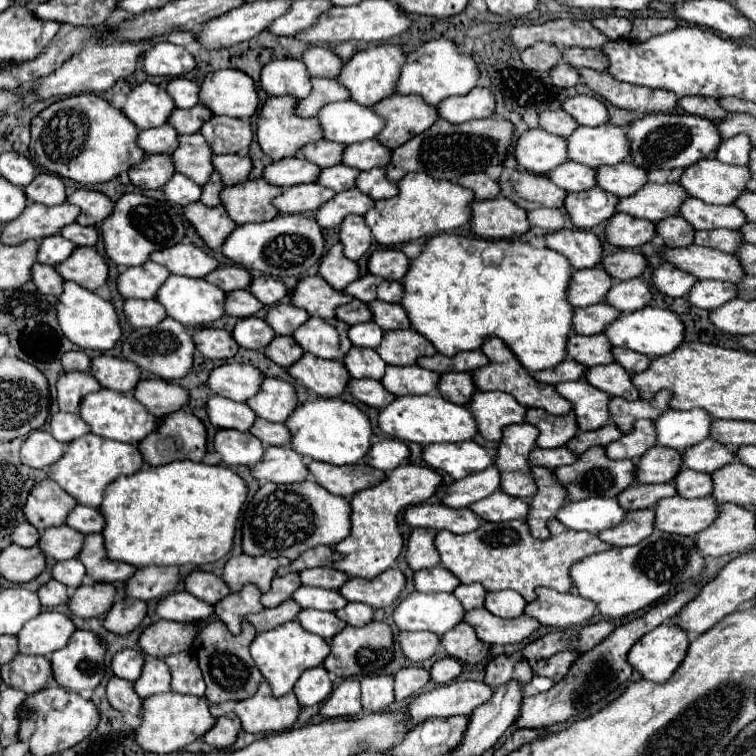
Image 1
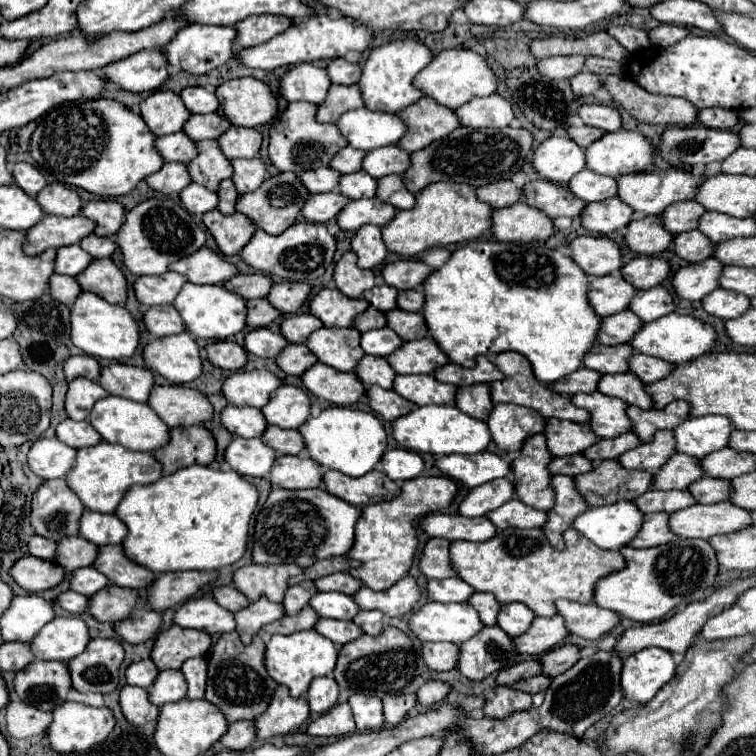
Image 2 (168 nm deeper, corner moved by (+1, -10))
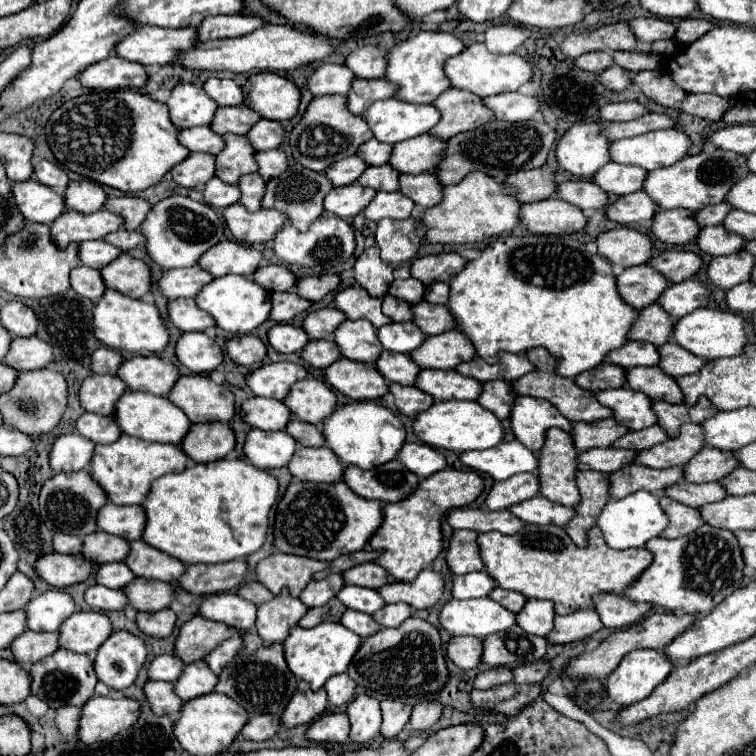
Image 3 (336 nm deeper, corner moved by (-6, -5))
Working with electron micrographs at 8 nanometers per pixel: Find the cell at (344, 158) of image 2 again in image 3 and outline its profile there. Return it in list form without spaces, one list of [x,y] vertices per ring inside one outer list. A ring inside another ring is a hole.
[[[370,139],[364,145],[360,145],[356,155],[362,161],[366,161],[368,165],[384,165],[384,163],[388,163],[390,151],[392,151],[392,145],[384,145],[384,143],[376,141],[376,139]]]

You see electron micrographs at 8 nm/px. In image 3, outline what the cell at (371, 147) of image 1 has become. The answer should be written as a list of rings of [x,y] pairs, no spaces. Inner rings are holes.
[[[420,135],[408,141],[400,141],[400,145],[392,147],[392,157],[388,165],[398,173],[424,173],[436,171],[436,163],[440,161],[444,141],[434,139],[430,135]]]

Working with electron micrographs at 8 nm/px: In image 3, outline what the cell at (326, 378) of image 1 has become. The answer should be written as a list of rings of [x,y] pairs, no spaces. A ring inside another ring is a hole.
[[[344,357],[324,369],[324,379],[332,389],[354,401],[380,399],[388,393],[388,383],[374,365],[356,363]]]

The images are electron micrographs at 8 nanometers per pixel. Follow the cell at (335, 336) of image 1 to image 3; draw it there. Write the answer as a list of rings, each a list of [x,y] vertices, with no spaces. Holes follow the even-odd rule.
[[[346,319],[334,331],[334,343],[338,345],[342,357],[358,363],[374,363],[384,347],[376,337],[376,327],[370,321],[350,321]]]

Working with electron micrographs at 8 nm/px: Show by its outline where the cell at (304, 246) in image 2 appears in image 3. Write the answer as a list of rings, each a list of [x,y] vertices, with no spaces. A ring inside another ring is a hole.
[[[328,213],[318,217],[306,233],[298,233],[292,225],[282,225],[282,229],[276,231],[276,237],[272,239],[272,251],[280,261],[284,261],[286,265],[298,265],[310,269],[318,267],[318,271],[328,271],[348,261],[354,253],[354,247],[356,243],[354,243],[352,227],[344,219]]]

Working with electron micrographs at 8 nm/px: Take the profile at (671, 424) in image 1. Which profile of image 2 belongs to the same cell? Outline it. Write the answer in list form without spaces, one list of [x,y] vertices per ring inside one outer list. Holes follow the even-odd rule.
[[[701,416],[685,420],[673,432],[679,452],[703,458],[729,444],[733,424],[727,416]]]

